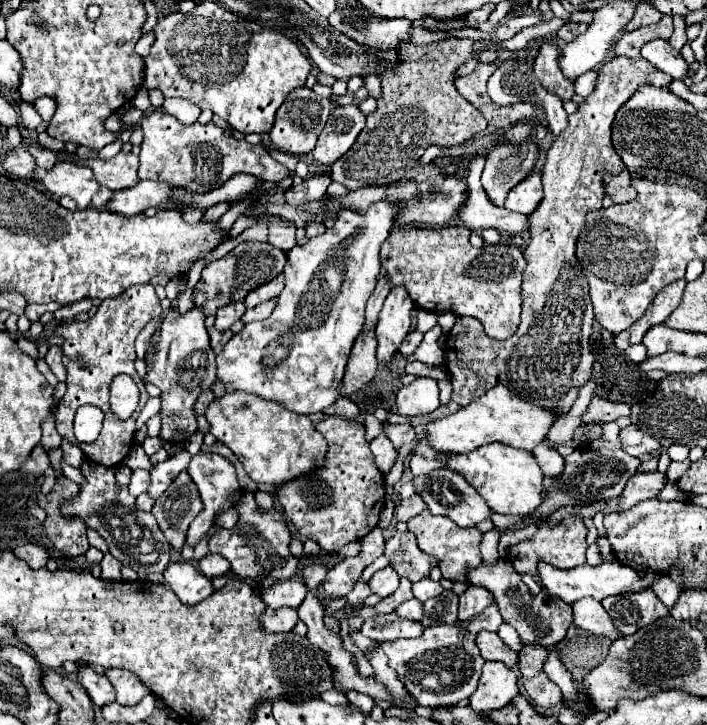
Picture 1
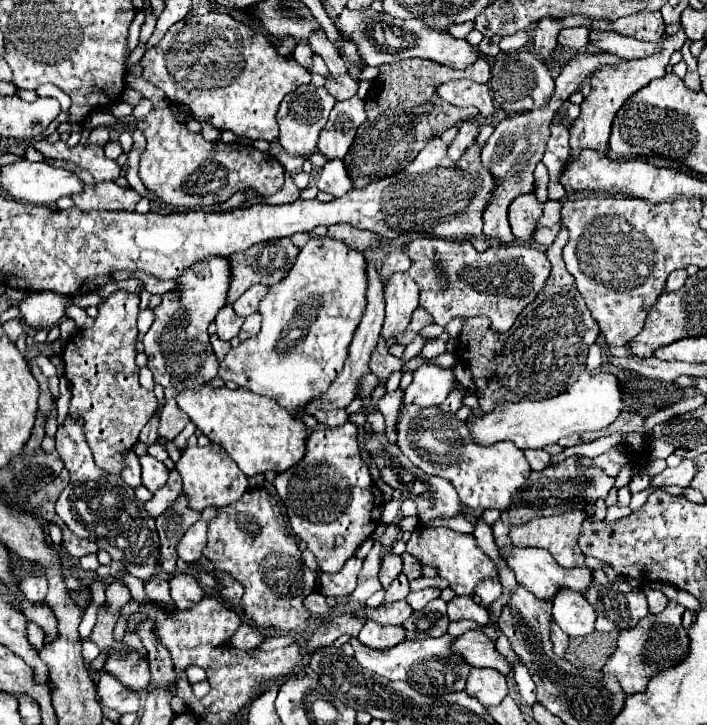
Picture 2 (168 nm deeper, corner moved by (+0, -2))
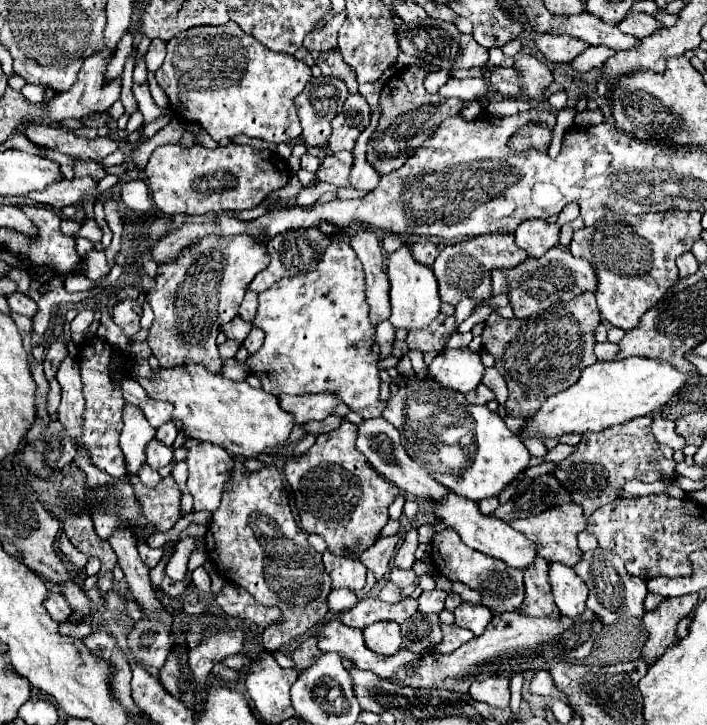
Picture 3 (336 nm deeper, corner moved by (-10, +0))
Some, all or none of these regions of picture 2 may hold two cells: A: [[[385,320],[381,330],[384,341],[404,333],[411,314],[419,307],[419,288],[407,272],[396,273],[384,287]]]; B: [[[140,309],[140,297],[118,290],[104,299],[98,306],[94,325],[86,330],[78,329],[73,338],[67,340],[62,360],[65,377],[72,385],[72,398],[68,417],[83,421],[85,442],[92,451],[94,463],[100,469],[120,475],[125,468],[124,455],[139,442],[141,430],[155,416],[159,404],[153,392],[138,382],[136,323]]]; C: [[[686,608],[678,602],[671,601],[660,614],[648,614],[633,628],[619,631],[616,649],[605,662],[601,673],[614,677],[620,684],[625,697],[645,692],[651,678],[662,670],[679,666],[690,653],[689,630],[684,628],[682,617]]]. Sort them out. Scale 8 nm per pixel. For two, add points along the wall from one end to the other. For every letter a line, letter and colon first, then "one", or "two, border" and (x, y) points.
A: one
B: one
C: one

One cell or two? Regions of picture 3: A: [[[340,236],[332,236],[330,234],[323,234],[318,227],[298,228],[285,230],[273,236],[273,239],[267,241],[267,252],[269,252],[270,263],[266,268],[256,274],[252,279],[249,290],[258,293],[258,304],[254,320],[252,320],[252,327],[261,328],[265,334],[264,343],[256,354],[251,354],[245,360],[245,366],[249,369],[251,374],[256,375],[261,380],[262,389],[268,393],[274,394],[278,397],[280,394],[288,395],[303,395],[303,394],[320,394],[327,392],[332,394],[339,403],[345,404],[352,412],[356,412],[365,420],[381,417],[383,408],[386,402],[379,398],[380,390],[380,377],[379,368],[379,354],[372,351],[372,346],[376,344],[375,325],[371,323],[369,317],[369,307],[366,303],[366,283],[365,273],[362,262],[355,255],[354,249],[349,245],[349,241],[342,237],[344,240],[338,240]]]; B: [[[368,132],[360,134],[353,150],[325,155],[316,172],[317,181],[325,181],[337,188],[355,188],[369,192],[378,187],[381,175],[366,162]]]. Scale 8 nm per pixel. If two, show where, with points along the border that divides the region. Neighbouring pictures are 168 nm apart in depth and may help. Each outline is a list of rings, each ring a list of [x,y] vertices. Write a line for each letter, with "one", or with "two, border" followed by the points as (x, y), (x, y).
A: two, border (334, 237), (313, 270), (306, 273), (284, 276), (270, 287), (258, 293)
B: two, border (353, 150), (353, 162), (348, 177), (348, 181), (353, 187)

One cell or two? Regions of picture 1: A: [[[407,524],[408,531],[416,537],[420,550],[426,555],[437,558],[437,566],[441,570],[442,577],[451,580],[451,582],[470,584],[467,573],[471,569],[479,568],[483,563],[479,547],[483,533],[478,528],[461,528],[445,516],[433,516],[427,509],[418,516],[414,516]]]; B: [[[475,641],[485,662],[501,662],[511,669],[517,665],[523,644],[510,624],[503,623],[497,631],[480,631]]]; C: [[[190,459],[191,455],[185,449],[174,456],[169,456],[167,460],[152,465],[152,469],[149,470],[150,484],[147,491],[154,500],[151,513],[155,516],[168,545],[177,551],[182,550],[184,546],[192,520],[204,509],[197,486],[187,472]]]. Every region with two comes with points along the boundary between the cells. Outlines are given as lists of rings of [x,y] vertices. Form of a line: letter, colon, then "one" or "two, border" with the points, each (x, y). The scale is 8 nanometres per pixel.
A: one
B: two, border (497, 631), (497, 635), (518, 653)
C: two, border (186, 469), (180, 471), (154, 501)

